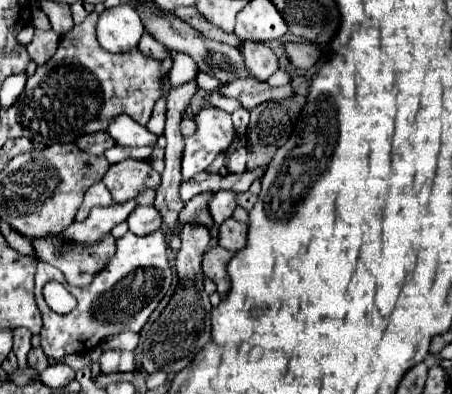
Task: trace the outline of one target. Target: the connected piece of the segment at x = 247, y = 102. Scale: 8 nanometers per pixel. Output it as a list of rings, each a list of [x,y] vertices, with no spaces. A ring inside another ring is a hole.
[[[237,79],[229,85],[221,85],[219,93],[223,97],[233,97],[237,99],[247,111],[251,111],[253,107],[271,101],[271,99],[287,99],[291,95],[295,95],[295,91],[291,89],[291,85],[285,87],[271,87],[267,81],[259,81],[259,79]]]

